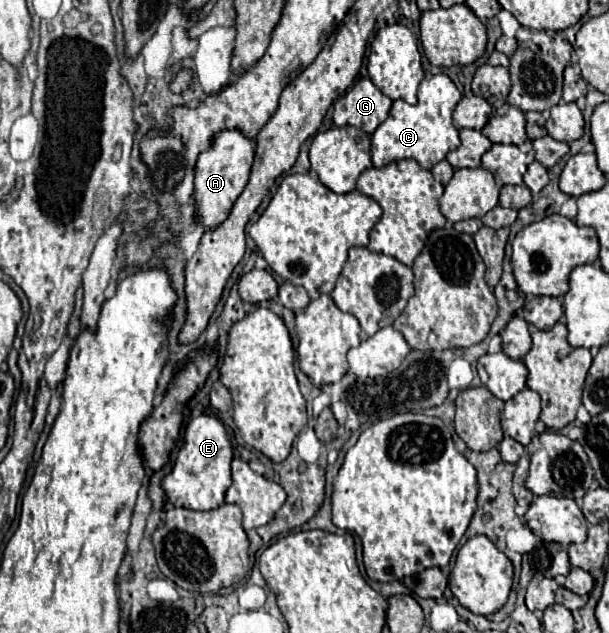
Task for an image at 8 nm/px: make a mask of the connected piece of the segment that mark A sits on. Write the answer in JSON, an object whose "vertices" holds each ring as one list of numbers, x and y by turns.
{"vertices":[[239,130,215,132,209,150,199,154,195,172,195,200,197,200,197,220,205,224,205,228,215,228,215,224,221,224,229,216,235,200,239,198,249,180,253,156,255,156,255,140,247,138]]}

